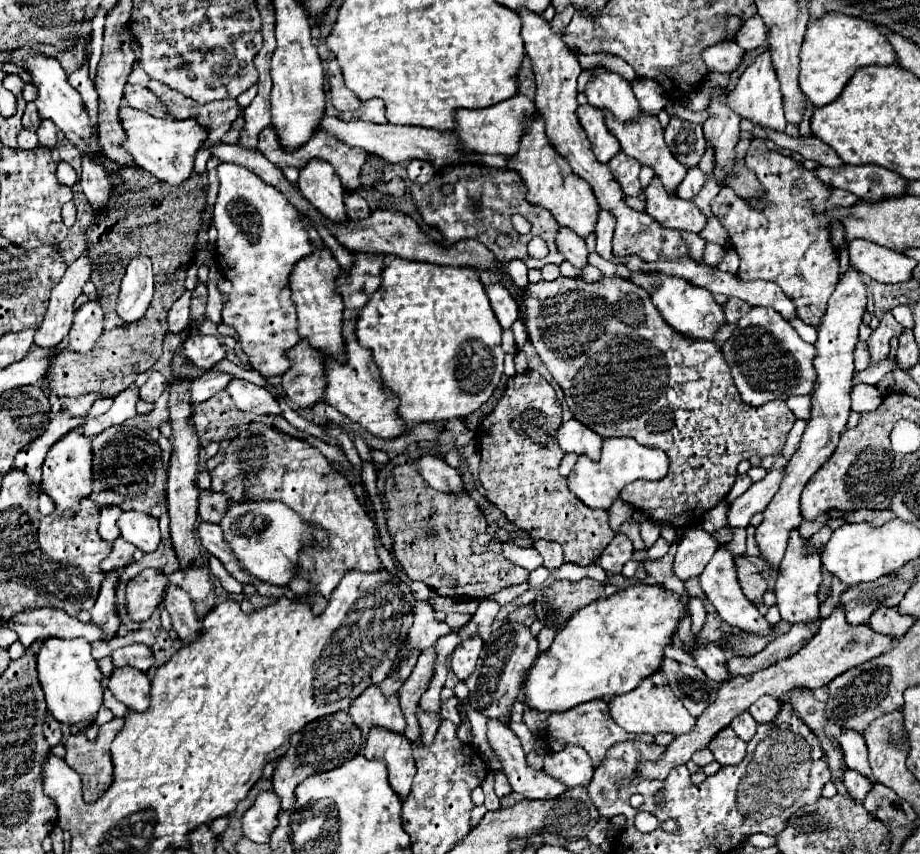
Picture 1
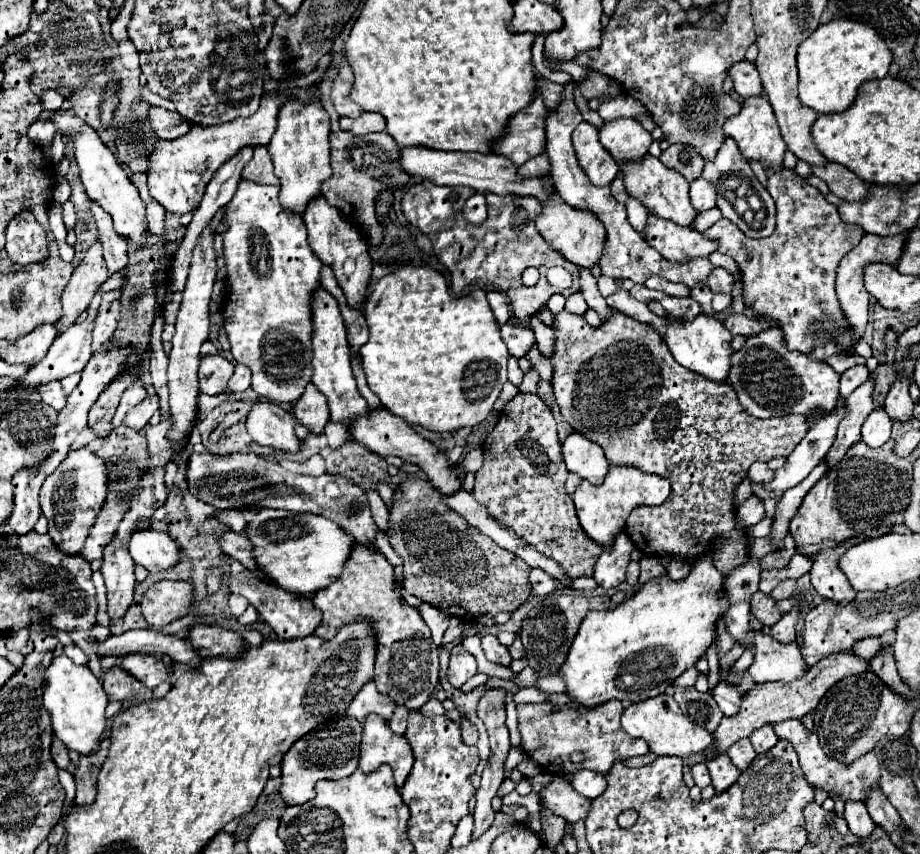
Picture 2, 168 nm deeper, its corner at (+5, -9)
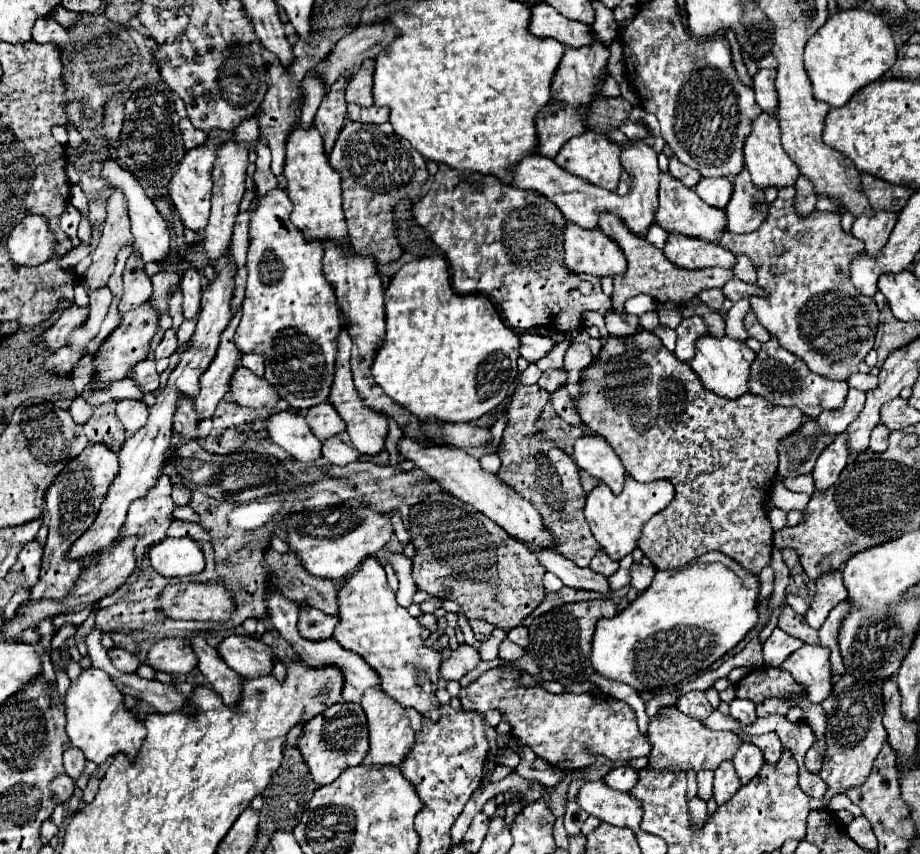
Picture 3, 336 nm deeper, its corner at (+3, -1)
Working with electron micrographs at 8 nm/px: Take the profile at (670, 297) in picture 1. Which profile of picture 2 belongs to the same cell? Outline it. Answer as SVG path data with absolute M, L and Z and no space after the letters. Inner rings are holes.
M668 314L664 316L666 322L666 332L664 332L664 340L674 356L674 360L678 364L682 364L684 368L704 374L710 380L722 382L728 376L730 370L730 354L734 352L730 348L730 340L732 334L724 328L722 322L718 322L714 316L708 314L698 314L692 320L684 320L684 318L670 318Z

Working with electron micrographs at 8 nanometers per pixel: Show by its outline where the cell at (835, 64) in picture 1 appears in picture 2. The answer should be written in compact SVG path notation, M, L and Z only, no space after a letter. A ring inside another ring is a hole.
M852 20L820 24L812 36L798 46L798 98L818 114L844 112L844 108L854 102L858 86L866 80L884 78L890 64L892 52L870 26Z

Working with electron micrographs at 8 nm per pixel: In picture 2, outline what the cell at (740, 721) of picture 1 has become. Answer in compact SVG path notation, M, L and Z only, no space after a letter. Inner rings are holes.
M740 738L738 742L734 742L728 748L728 756L732 758L734 766L738 766L738 770L746 770L746 766L756 758L756 752L752 750L750 738Z

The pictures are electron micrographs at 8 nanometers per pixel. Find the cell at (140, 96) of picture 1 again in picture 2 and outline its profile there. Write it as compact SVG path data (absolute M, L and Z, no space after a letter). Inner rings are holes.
M148 106L146 122L154 130L154 134L162 140L174 140L180 134L186 134L190 130L190 122L180 118L178 112L168 112L168 110L156 108L156 106Z

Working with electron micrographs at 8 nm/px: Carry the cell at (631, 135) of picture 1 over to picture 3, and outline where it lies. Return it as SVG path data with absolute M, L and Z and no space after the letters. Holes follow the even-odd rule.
M660 174L660 198L658 200L660 200L660 206L656 214L656 224L662 226L666 232L682 234L690 238L702 238L714 244L720 242L720 236L728 224L724 210L710 208L706 202L698 198L694 190L682 186L682 182L678 182L676 178L670 178L670 174Z

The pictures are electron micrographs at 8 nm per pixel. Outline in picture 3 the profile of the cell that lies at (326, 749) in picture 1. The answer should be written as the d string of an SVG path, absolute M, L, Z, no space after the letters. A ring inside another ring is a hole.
M338 702L316 718L310 718L304 726L304 734L298 740L298 748L318 786L326 786L334 782L346 768L362 764L368 752L368 724L362 706Z

